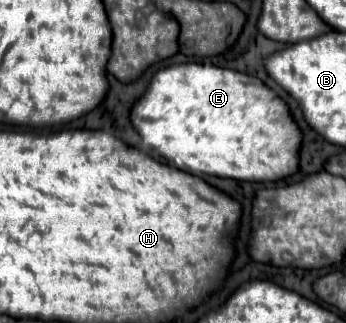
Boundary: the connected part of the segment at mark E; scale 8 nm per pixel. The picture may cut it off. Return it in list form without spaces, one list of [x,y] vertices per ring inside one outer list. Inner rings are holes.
[[[190,62],[190,64],[178,64],[178,66],[170,66],[170,68],[160,70],[152,78],[152,84],[146,90],[146,94],[134,104],[134,108],[132,108],[132,124],[140,132],[140,136],[144,138],[144,144],[154,148],[164,158],[172,160],[176,164],[176,168],[192,172],[192,174],[210,174],[210,176],[234,178],[234,180],[246,180],[246,182],[276,182],[276,180],[282,180],[282,178],[288,178],[288,176],[296,174],[298,168],[300,168],[300,148],[302,148],[304,134],[298,128],[298,124],[294,122],[288,104],[272,88],[268,88],[262,80],[258,80],[254,76],[248,76],[248,74],[242,74],[242,72],[236,72],[236,70],[230,70],[230,68],[220,68],[220,66],[214,66],[214,64]]]

